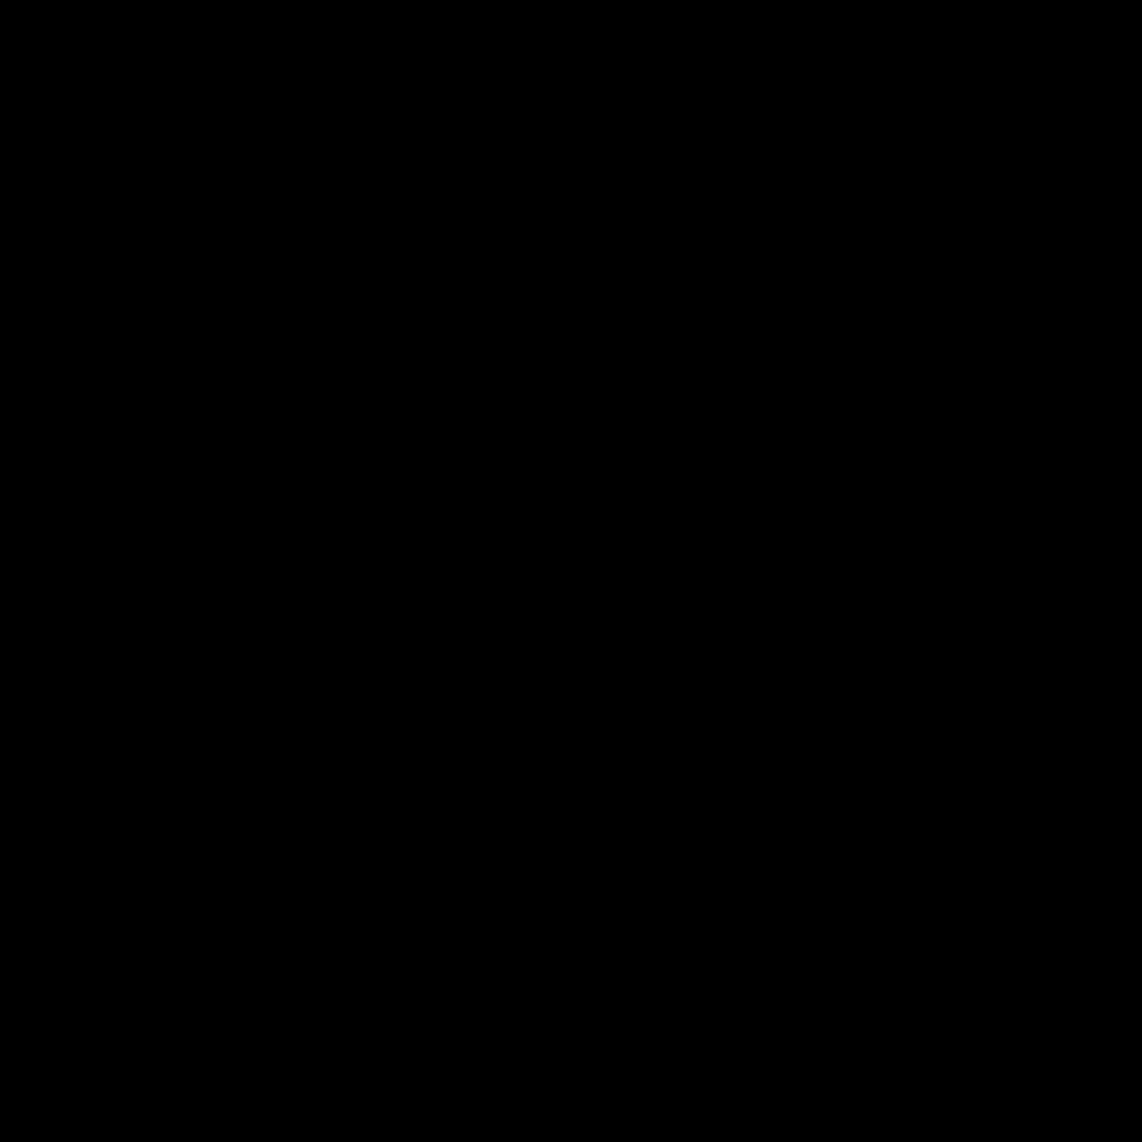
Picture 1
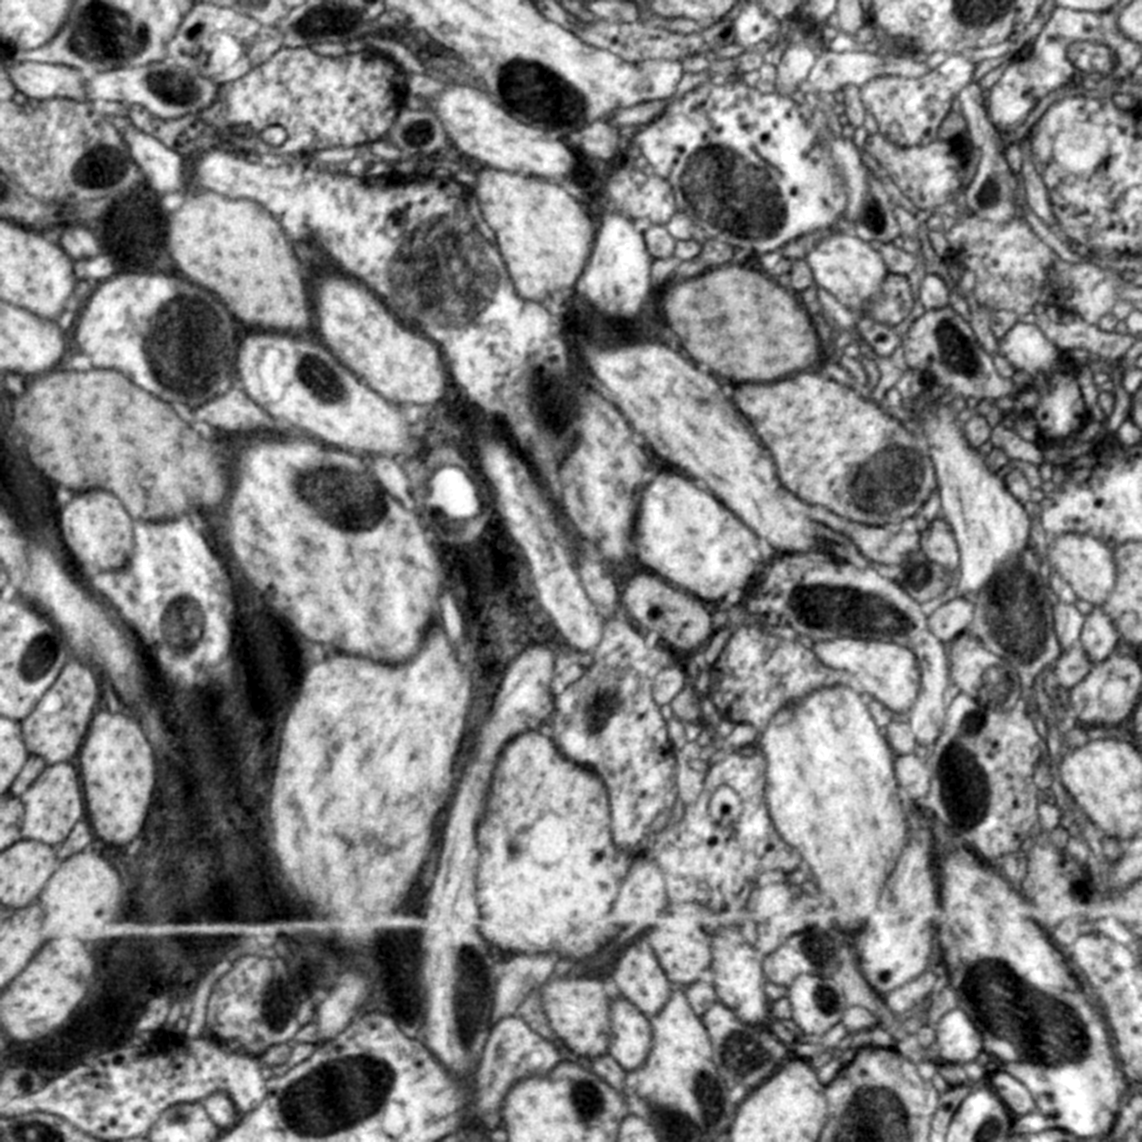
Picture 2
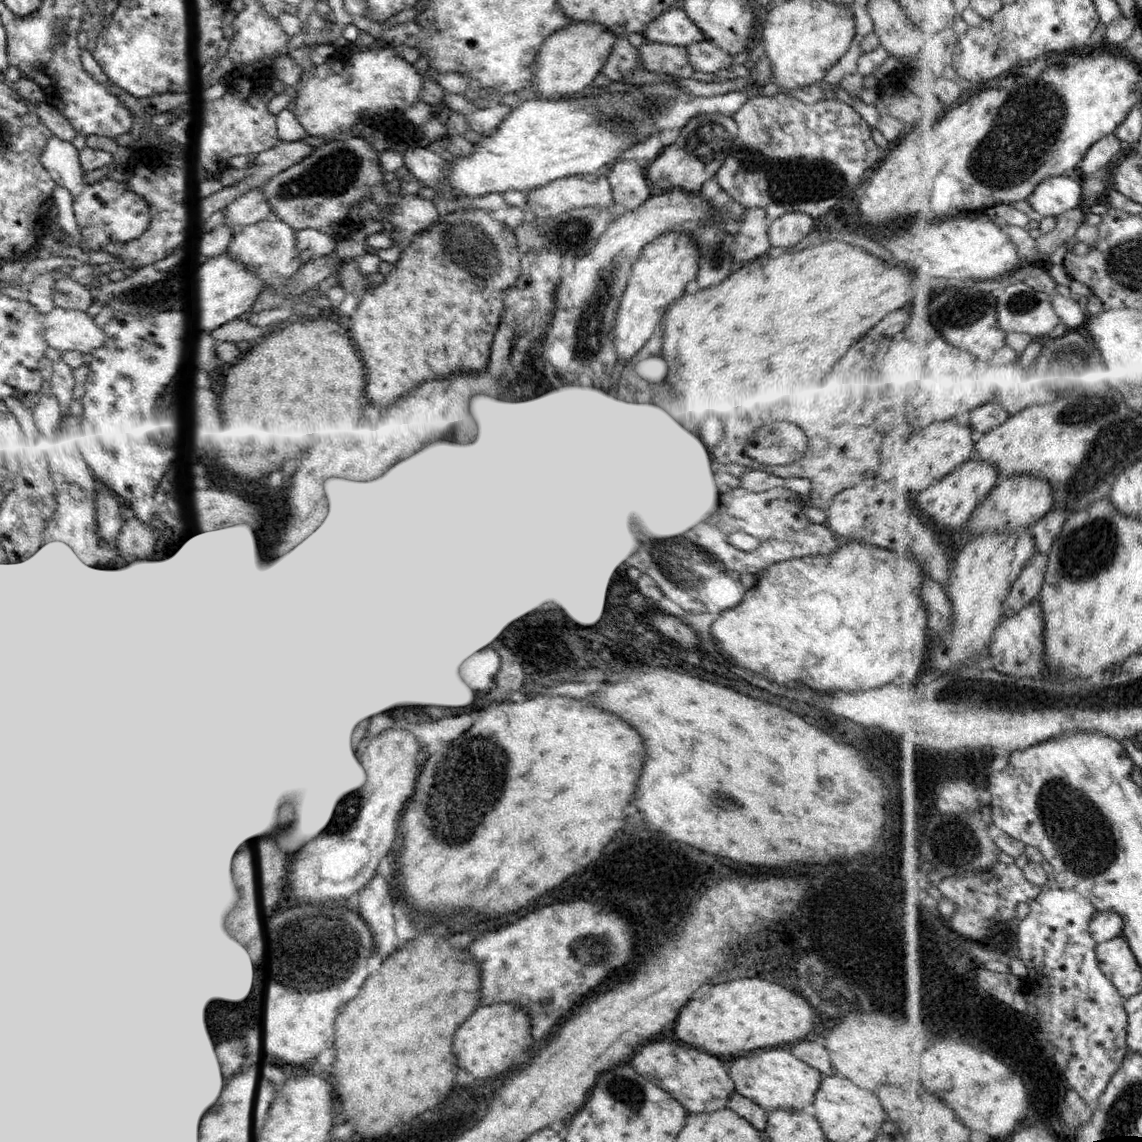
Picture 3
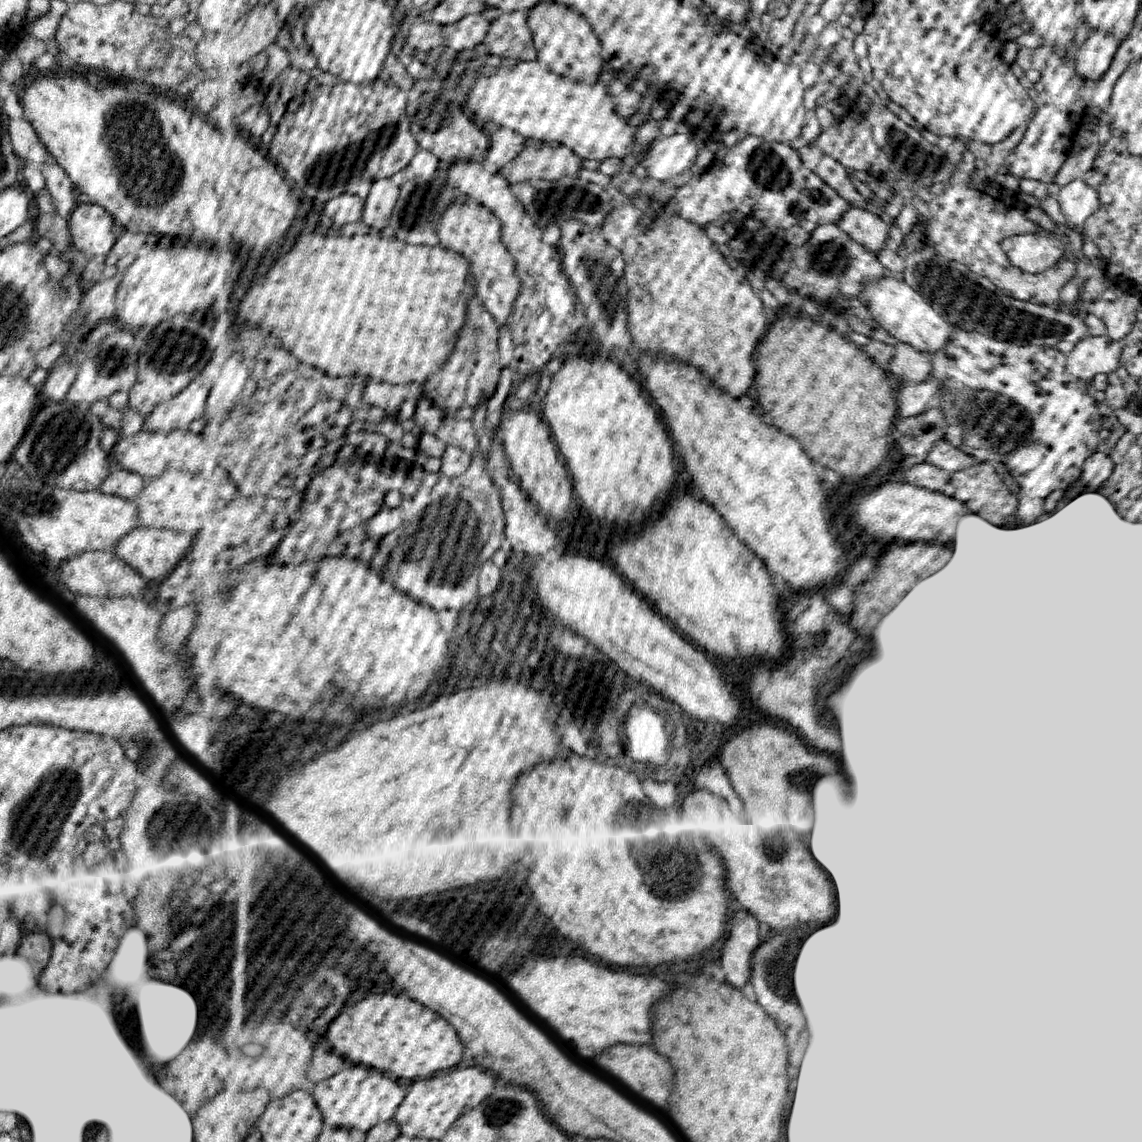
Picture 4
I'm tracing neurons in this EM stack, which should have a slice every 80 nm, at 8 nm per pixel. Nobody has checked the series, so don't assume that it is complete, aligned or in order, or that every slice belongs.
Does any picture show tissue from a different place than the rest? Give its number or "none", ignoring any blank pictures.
none

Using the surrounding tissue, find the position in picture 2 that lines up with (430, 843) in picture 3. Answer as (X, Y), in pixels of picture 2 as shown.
(280, 455)

